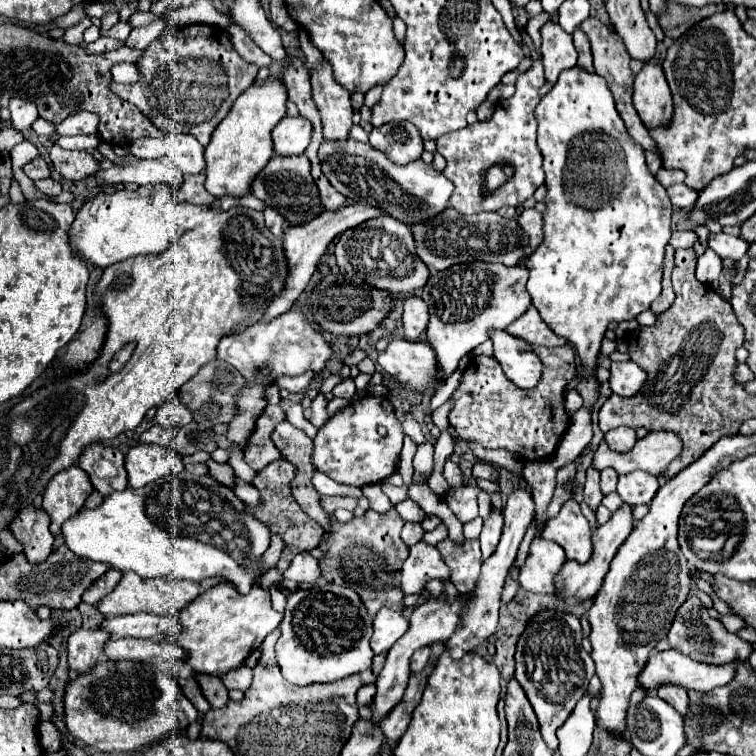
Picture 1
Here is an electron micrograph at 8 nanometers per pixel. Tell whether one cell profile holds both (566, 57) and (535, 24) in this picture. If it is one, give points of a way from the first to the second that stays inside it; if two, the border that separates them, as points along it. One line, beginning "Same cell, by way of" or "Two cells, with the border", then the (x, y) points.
Two cells, with the border (543, 60), (541, 50), (541, 29), (548, 21), (552, 20)

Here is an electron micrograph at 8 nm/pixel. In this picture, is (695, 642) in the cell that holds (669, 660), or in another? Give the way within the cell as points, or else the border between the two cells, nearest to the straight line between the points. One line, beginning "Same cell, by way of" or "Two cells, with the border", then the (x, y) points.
Two cells, with the border (671, 648), (696, 661), (709, 664), (725, 665), (727, 662), (737, 662)

